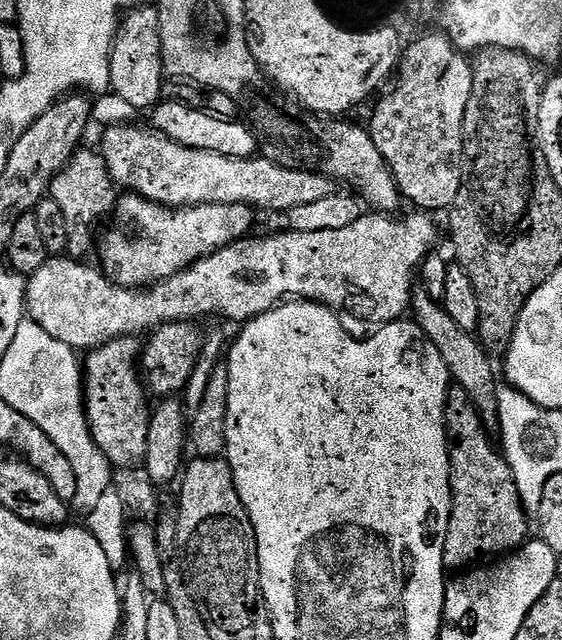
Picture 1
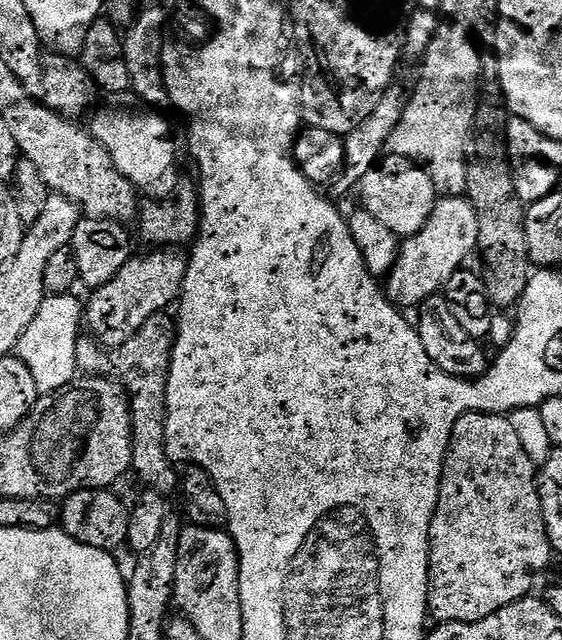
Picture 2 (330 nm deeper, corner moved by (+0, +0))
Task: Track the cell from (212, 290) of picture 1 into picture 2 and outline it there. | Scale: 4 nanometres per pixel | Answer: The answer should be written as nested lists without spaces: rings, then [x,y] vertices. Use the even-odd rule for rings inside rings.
[[[464,196],[437,199],[430,218],[418,234],[407,237],[386,277],[386,295],[401,310],[419,309],[426,298],[443,293],[450,274],[469,263],[468,255],[478,248],[478,214]]]

